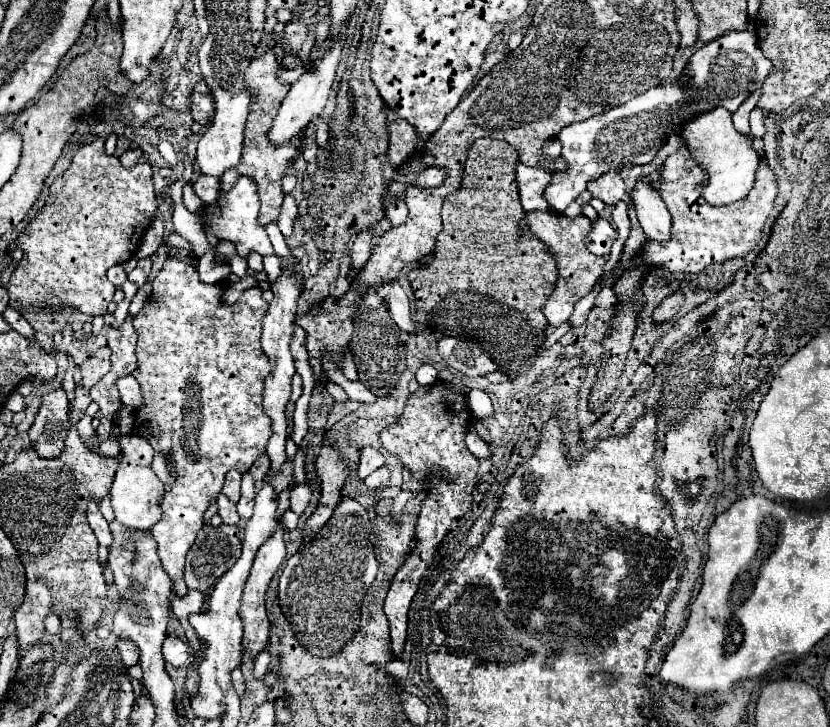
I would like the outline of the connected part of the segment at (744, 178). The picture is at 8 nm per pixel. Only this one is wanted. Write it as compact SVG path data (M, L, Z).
M711 108L709 112L697 114L691 118L683 128L681 128L681 138L689 152L693 154L693 160L705 170L707 176L707 186L703 190L705 200L715 206L731 204L737 200L743 200L749 190L753 188L753 180L759 168L759 154L753 148L753 136L751 134L741 134L735 130L731 112L727 108Z

